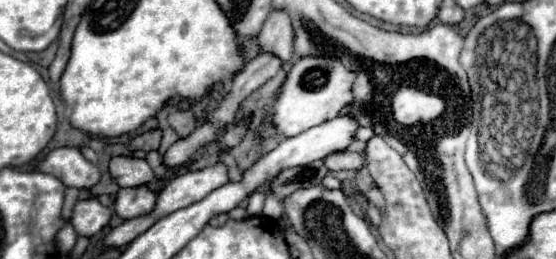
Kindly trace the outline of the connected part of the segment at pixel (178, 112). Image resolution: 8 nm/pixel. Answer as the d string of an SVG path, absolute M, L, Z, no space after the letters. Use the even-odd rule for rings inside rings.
M175 109L169 113L167 121L179 133L179 137L187 137L187 133L191 133L197 125L195 113L191 109Z

